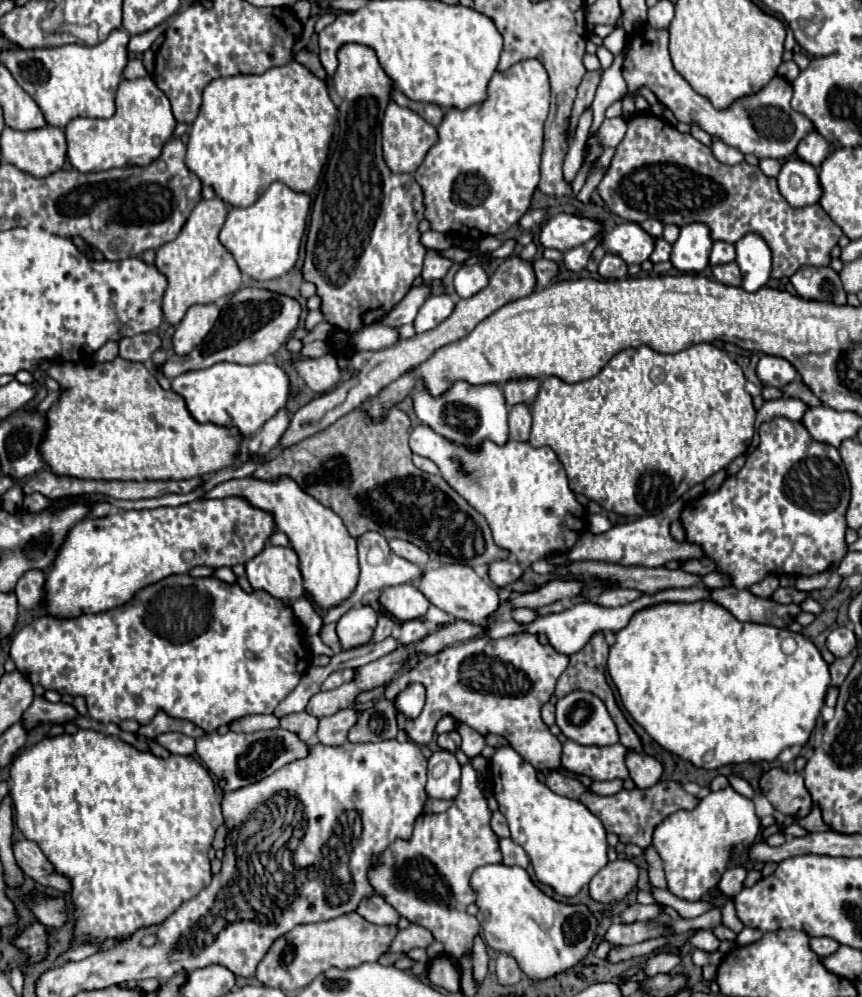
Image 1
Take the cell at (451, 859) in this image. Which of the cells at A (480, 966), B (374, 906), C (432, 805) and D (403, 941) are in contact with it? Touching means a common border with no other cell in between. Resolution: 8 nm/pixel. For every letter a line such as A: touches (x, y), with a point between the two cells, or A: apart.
A: touches (473, 943)
B: touches (388, 903)
C: touches (439, 812)
D: touches (424, 928)

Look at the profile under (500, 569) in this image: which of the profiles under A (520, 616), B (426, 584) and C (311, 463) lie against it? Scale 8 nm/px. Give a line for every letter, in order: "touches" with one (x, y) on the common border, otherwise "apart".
A: apart
B: touches (491, 583)
C: touches (493, 562)

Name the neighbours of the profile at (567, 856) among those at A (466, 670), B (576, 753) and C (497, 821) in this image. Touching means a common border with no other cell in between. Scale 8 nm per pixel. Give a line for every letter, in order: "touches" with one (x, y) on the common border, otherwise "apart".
A: touches (522, 757)
B: apart
C: touches (506, 822)

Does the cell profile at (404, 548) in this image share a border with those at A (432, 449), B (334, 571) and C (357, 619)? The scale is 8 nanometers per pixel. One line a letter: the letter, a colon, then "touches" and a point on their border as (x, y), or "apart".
A: apart
B: apart
C: apart

